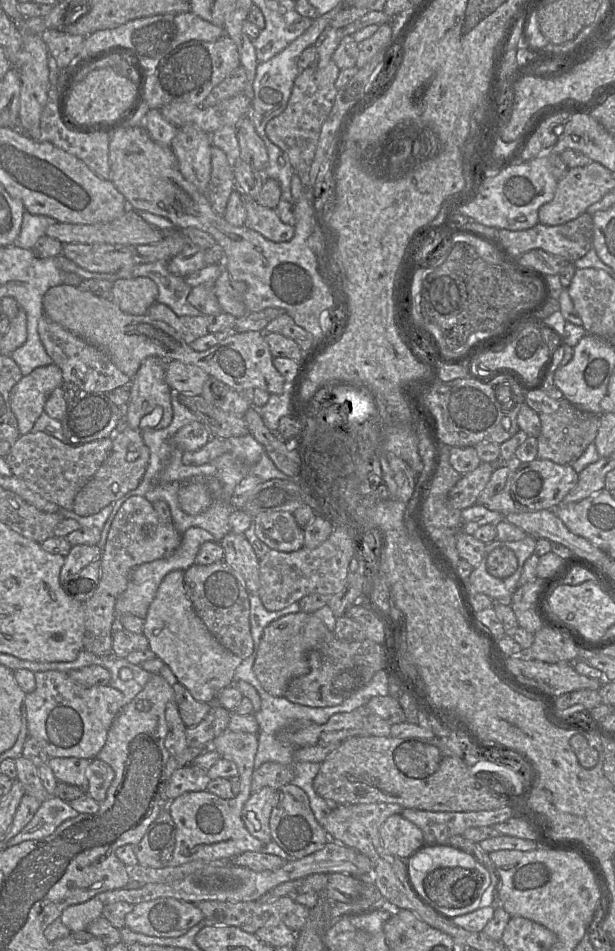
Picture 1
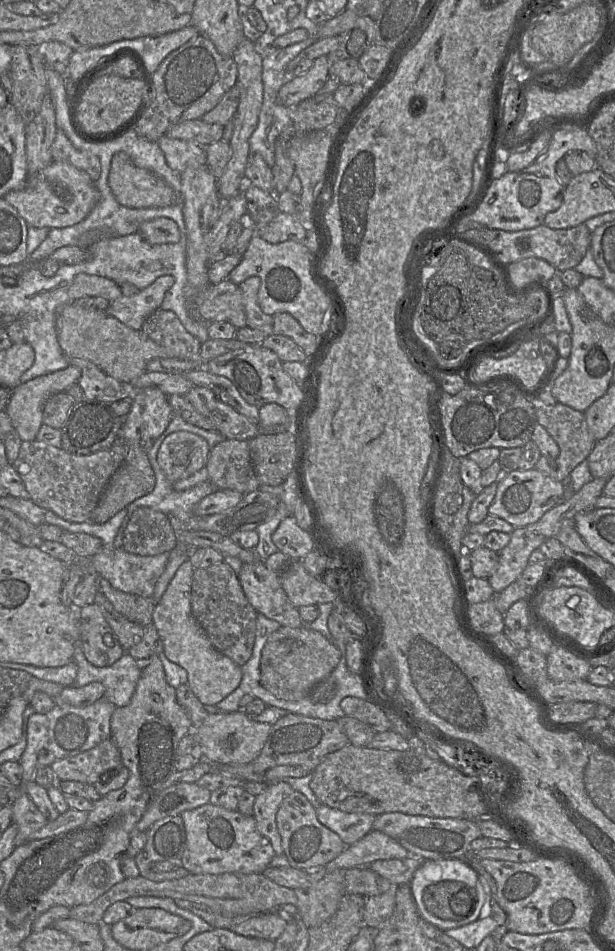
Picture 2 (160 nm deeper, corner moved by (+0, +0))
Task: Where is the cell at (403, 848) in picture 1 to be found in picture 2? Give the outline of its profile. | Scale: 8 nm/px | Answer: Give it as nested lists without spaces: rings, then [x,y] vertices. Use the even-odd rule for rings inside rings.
[[[371,830],[354,844],[347,845],[344,851],[328,862],[326,870],[366,867],[376,860],[399,859],[410,856],[409,852],[387,834]]]

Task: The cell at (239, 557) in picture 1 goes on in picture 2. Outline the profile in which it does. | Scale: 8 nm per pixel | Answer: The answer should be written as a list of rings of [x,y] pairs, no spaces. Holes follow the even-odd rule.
[[[264,561],[243,563],[238,575],[242,589],[258,613],[279,622],[282,626],[305,625],[299,609],[292,604],[280,582],[280,573],[269,569]]]

